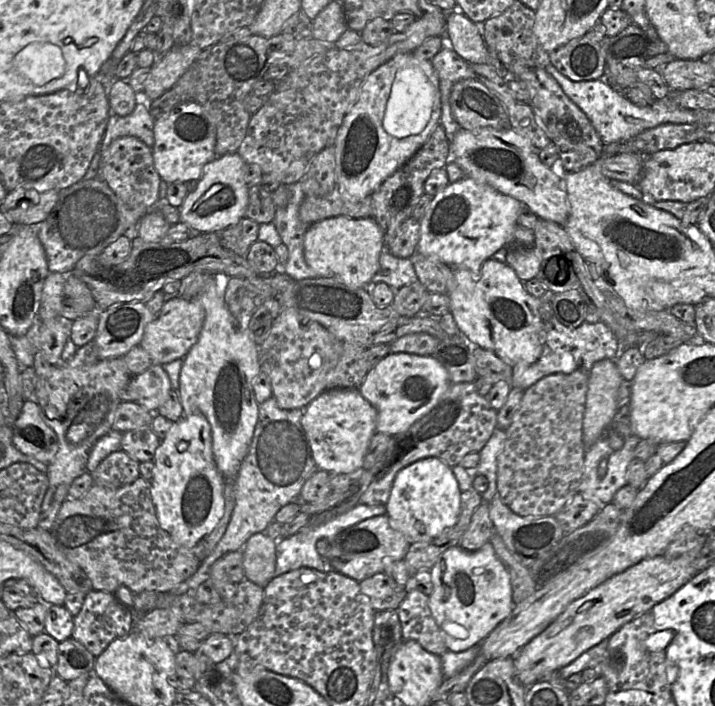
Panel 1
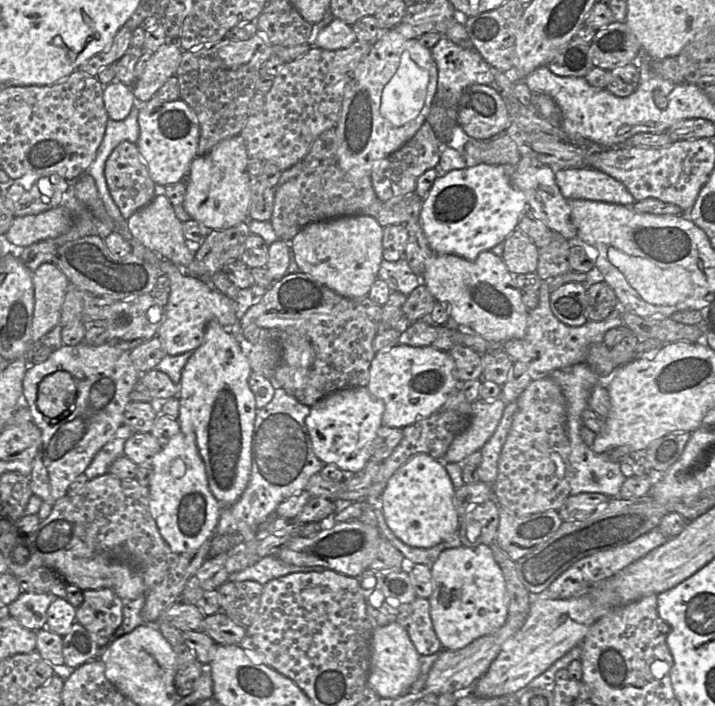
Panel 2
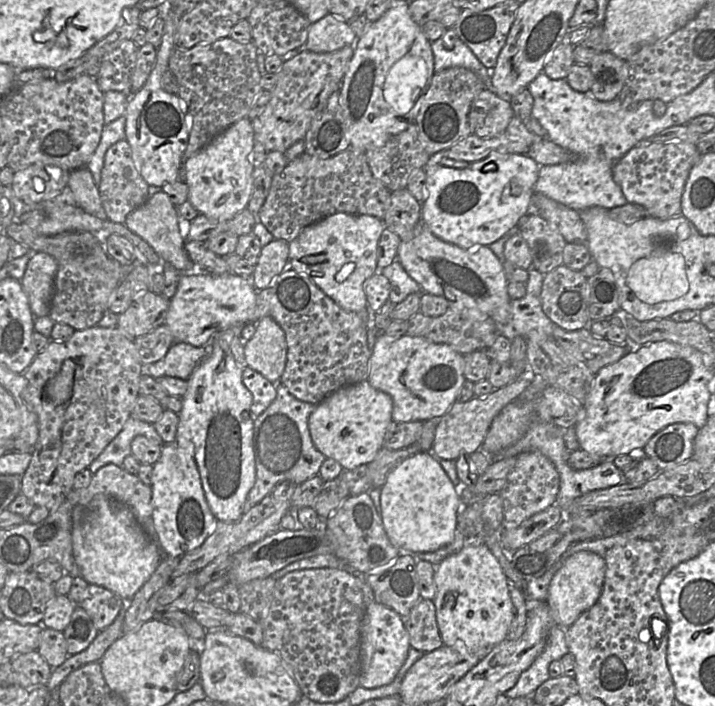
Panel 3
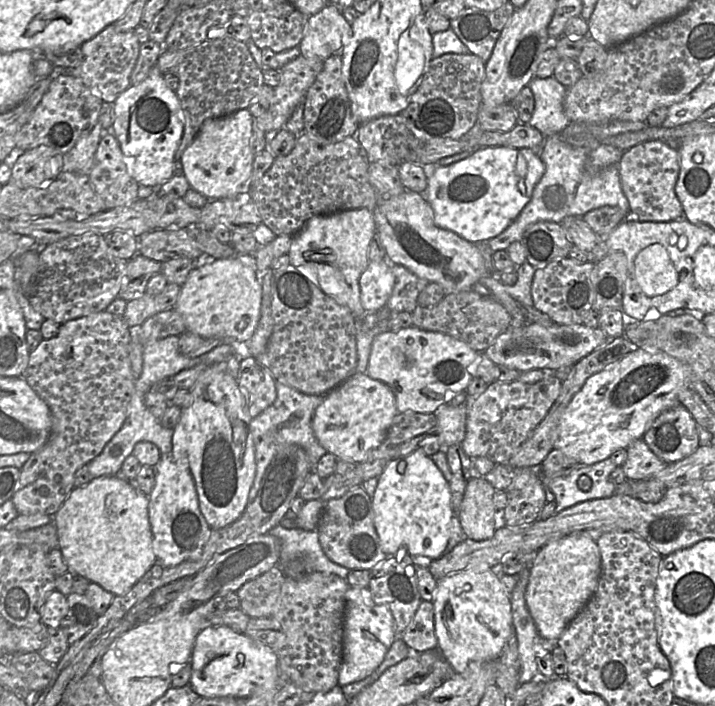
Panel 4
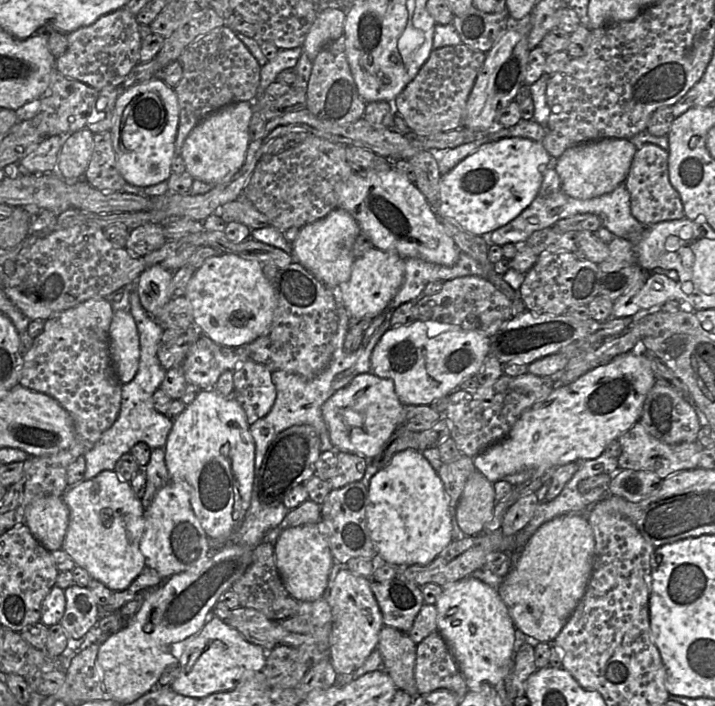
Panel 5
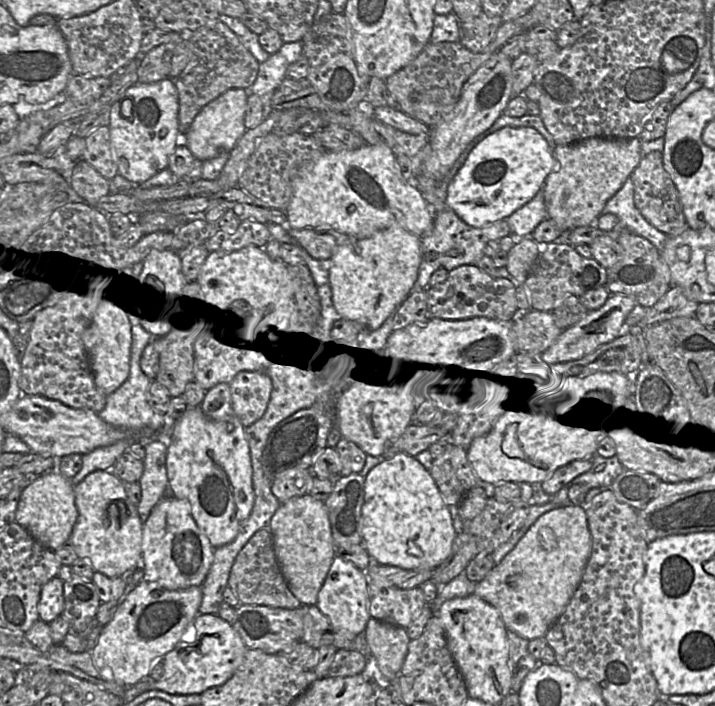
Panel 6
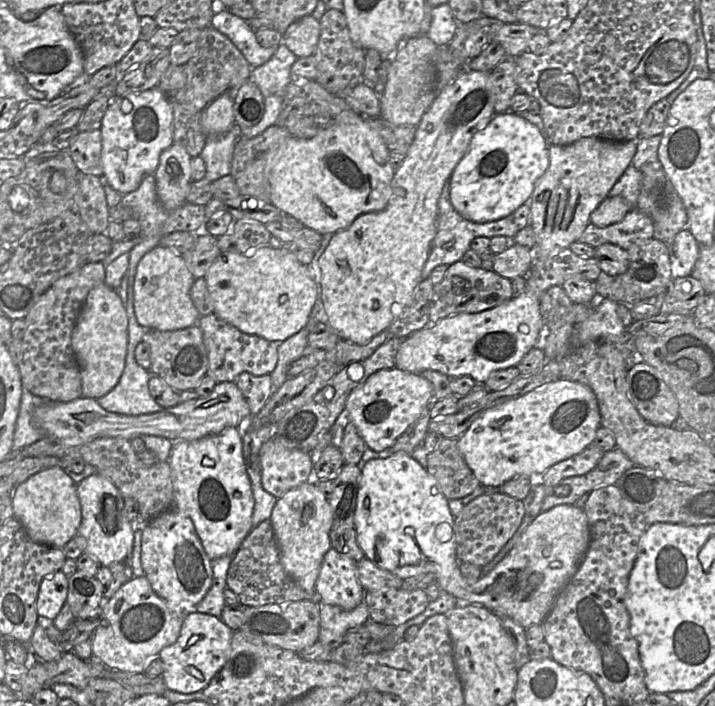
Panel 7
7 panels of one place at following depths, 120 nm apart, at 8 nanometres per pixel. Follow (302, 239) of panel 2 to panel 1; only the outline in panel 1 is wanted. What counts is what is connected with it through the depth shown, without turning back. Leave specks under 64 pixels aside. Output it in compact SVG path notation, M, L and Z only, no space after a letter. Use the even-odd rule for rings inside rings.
M330 217L310 225L304 237L304 258L316 275L334 279L351 288L371 288L384 249L381 228L373 217Z

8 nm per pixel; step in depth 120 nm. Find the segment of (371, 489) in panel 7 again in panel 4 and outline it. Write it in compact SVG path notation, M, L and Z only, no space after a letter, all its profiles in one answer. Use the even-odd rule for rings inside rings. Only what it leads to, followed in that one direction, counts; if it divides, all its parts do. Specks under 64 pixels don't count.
M415 450L402 458L392 459L378 477L372 498L374 526L382 551L388 556L408 553L411 556L426 556L431 560L440 558L445 552L450 538L450 521L454 515L451 506L449 482L432 458L422 450ZM577 532L555 539L538 550L530 569L525 602L543 638L548 640L560 638L594 595L600 574L599 547L587 533Z

